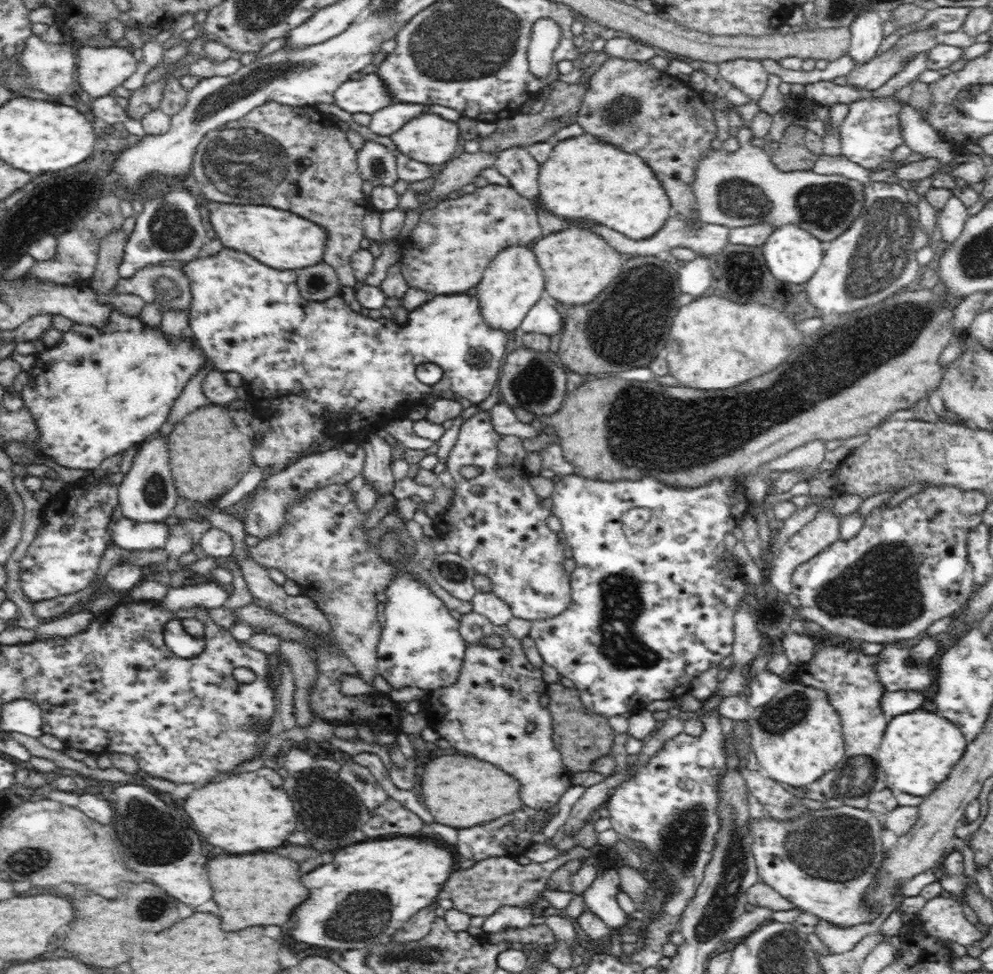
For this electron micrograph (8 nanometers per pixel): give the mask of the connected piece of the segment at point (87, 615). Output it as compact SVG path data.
M80 611L72 613L67 617L50 620L48 622L39 623L34 628L35 640L37 639L54 639L54 638L66 638L68 636L74 636L84 630L87 626L90 626L90 622L95 618L95 614L90 611Z

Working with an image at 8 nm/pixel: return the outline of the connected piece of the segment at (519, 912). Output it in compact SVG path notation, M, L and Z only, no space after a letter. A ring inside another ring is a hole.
M532 905L525 907L501 906L494 914L487 916L481 927L483 933L498 934L508 928L524 928L532 924Z

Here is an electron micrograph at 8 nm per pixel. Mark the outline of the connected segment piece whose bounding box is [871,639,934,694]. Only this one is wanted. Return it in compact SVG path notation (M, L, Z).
M894 639L894 644L886 644L886 648L883 648L881 652L875 655L875 661L871 664L871 668L874 669L875 676L878 676L880 684L888 692L926 692L932 688L934 684L934 676L930 674L930 668L928 666L918 666L918 668L912 668L908 664L908 660L904 660L908 654L908 648L898 648Z

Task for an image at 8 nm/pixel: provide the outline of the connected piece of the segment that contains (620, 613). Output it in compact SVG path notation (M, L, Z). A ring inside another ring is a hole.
M564 475L554 484L551 498L553 500L553 515L560 519L562 531L566 536L566 544L572 550L572 559L578 566L569 574L570 586L572 588L570 606L562 614L547 618L541 621L532 621L529 636L533 638L536 648L543 659L543 662L554 666L561 676L566 676L568 680L574 682L579 692L580 700L585 708L602 714L606 718L618 716L618 714L629 715L634 712L638 704L648 704L654 701L676 699L681 694L689 692L691 679L696 678L701 672L706 672L710 668L718 666L726 656L732 654L734 634L734 612L738 604L743 602L745 595L749 591L745 574L740 570L736 557L728 552L724 545L724 536L734 528L739 527L740 520L748 514L750 501L744 494L745 486L738 480L730 477L715 478L712 483L699 488L680 488L664 485L656 478L646 476L640 479L618 479L614 481L584 478L577 475ZM632 508L648 508L654 512L654 518L658 520L658 536L652 538L652 542L632 542L628 536L624 536L618 528L616 522L622 526L628 526L626 522L620 522L622 514L632 510Z

